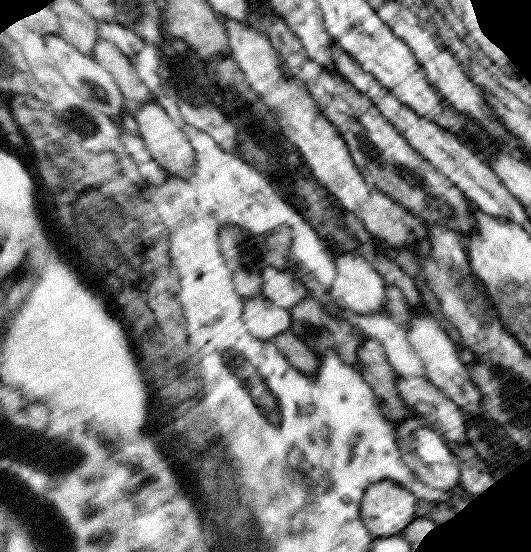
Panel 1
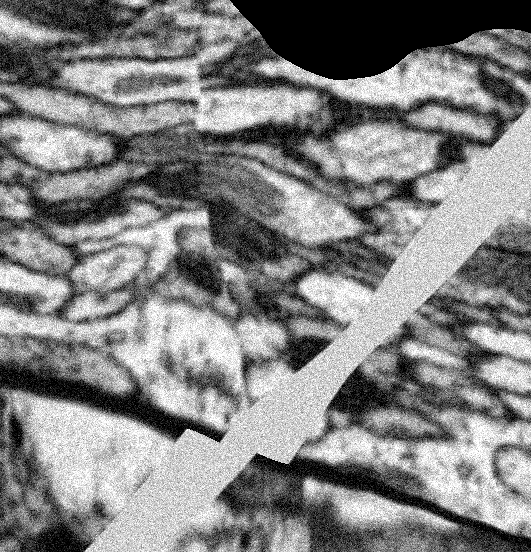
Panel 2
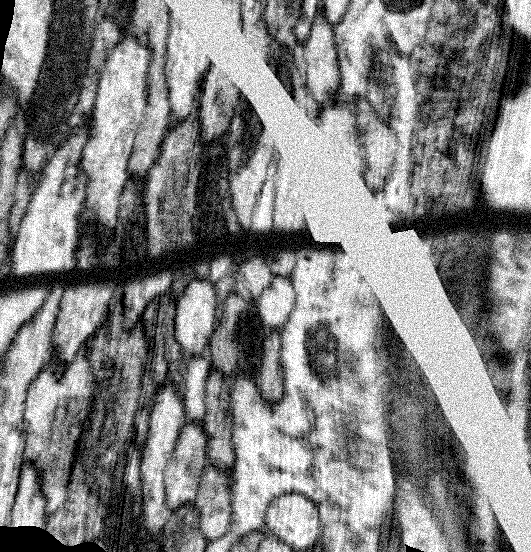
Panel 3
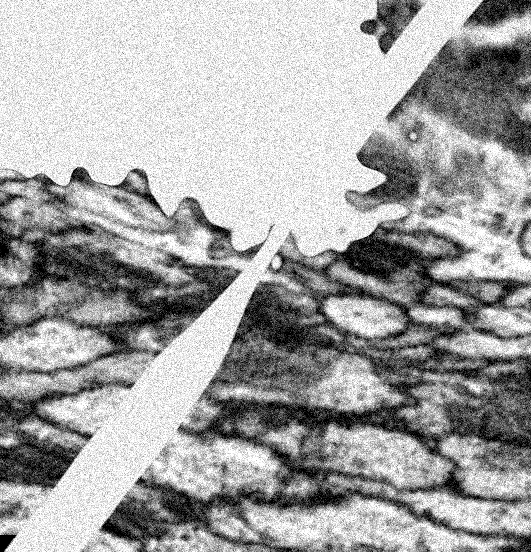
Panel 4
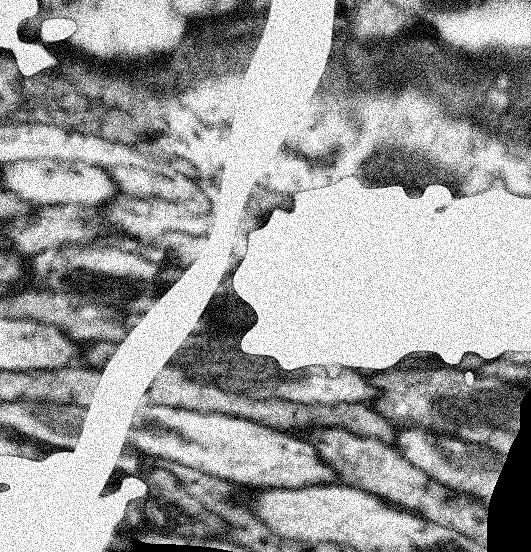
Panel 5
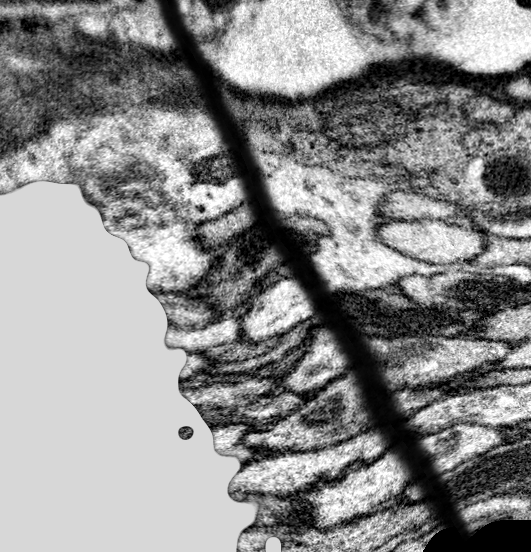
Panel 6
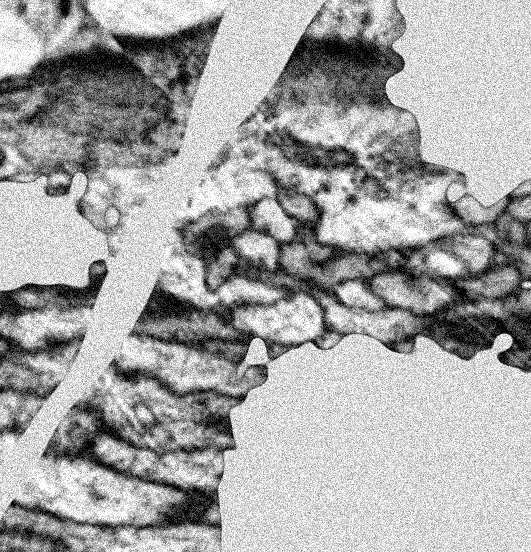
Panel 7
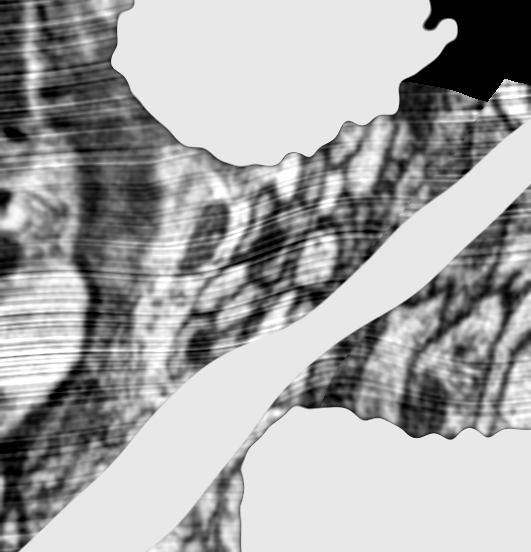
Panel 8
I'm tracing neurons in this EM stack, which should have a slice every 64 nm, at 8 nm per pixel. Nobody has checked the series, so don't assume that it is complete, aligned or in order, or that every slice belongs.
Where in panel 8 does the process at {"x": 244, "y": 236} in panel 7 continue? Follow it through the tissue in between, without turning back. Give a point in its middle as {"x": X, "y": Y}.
{"x": 240, "y": 308}

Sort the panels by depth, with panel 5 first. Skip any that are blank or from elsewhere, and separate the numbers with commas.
5, 2, 4, 3, 8, 6, 1, 7

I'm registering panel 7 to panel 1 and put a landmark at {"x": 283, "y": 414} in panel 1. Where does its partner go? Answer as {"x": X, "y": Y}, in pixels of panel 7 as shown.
{"x": 349, "y": 166}

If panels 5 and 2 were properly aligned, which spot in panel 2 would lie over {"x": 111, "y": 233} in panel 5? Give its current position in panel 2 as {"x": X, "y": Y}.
{"x": 93, "y": 255}

